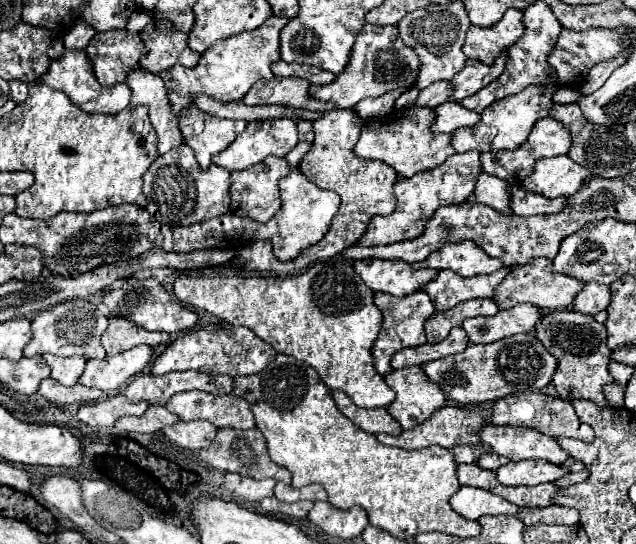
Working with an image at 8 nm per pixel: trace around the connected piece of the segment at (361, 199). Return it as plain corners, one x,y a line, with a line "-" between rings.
332,110
328,114
324,114
324,118
314,122
314,146
312,150
302,158
300,162
300,172
314,182
316,186
324,188
324,190
334,190
340,196
340,208
336,212
336,218
330,224
330,232
324,234
324,240
320,240
318,244
314,244
312,248
306,248
304,252
300,252
300,256
296,260
290,262
282,262
276,260
272,246
268,246
268,242
252,242
246,244
240,254
238,260
242,262
242,268
246,270
264,270
264,272
274,272
280,276
292,276
298,274
304,266
316,262
316,260
328,260
334,254
344,252
344,248
352,246
366,230
368,220
376,214
390,214
394,210
394,194
392,194
392,186
396,182
396,172
384,164
384,162
374,162
374,160
364,160
354,156
352,148
358,140
360,134
360,118
356,116
354,110

